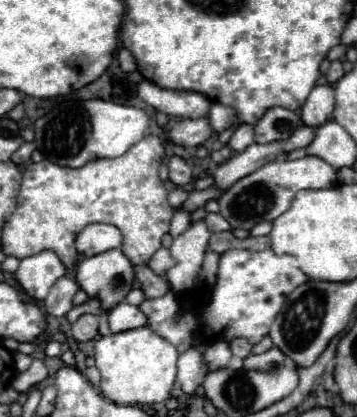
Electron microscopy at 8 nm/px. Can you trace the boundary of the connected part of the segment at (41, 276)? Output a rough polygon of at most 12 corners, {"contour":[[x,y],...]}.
{"contour":[[48,249],[22,259],[16,279],[32,299],[44,299],[64,273]]}

